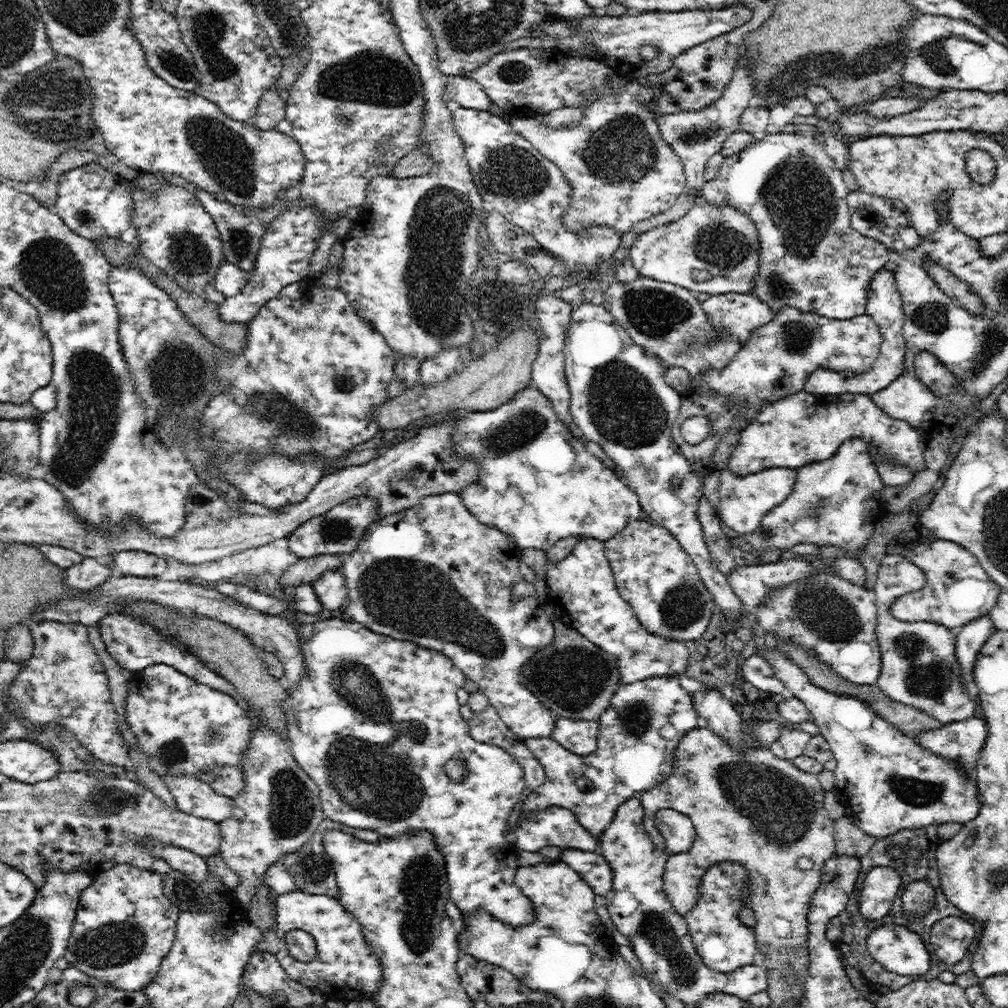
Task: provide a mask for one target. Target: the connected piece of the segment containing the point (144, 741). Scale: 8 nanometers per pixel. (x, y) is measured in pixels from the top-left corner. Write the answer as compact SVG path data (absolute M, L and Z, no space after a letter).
M153 664L141 671L132 671L124 717L130 731L138 738L138 747L146 755L152 771L161 778L168 776L168 773L175 776L176 773L182 773L200 780L201 772L213 768L214 765L241 766L240 757L251 737L251 720L245 708L246 706L238 704L229 694L200 684L174 667Z

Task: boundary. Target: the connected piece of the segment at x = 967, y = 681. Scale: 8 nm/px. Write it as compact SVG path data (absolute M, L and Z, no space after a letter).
M986 615L971 620L956 631L955 655L962 667L962 683L972 697L978 693L973 679L973 668L978 651L996 629L989 615Z

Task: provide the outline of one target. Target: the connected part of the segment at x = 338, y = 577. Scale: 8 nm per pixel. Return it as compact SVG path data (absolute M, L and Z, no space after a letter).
M326 570L320 578L312 583L318 599L322 601L324 610L336 611L342 606L344 599L348 596L348 587L345 577L340 570Z

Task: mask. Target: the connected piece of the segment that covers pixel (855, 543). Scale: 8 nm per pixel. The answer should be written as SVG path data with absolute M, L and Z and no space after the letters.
M859 437L847 439L830 458L805 464L796 469L796 482L792 492L777 507L774 507L750 534L740 535L735 542L755 554L766 553L779 548L785 552L795 544L812 543L818 546L837 546L850 554L850 558L858 558L865 544L872 538L875 524L889 514L882 493L886 484L882 482L876 465L869 453L870 444Z

